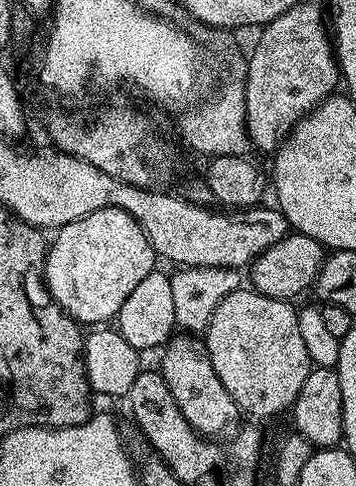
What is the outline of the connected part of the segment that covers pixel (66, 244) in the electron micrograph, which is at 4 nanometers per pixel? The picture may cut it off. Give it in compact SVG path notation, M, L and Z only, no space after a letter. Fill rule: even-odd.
M101 209L79 221L71 221L54 235L57 236L48 244L45 257L45 285L49 289L49 298L78 324L108 324L118 315L120 306L131 295L135 285L155 270L155 252L151 241L147 241L147 233L143 233L135 217L131 217L131 213L123 213L123 209Z

